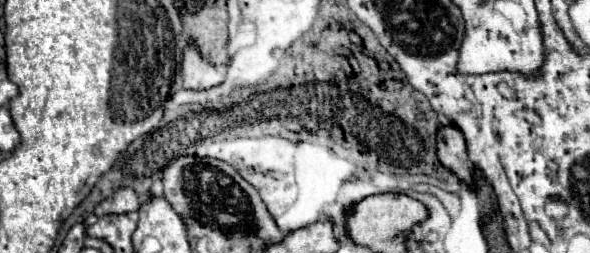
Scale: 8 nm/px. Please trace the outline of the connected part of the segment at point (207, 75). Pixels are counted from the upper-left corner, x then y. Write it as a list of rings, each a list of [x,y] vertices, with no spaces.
[[[189,39],[183,51],[183,87],[209,89],[225,79],[225,67],[215,67],[201,57],[199,47]]]

